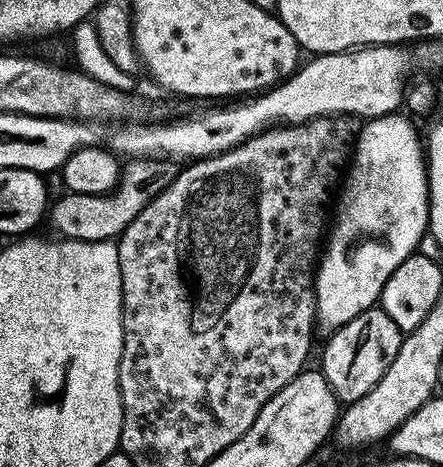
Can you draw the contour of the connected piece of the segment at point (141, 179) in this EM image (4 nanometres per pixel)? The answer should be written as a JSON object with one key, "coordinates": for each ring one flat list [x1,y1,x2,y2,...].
{"coordinates":[[143,158,138,162,132,163,130,169,126,169,124,176,121,179,121,183,117,190,113,191,110,195,101,195,99,197,91,197,89,195,68,195,66,201,62,204,61,208,63,212,52,213,51,222,53,222,56,228,62,233,60,234,64,239,78,240,80,242,108,242,114,241,123,235,124,231,134,222,143,212,149,203,155,199,155,197,162,194,162,192,172,185,173,179,176,178,176,167,165,160,158,160,155,158]]}

